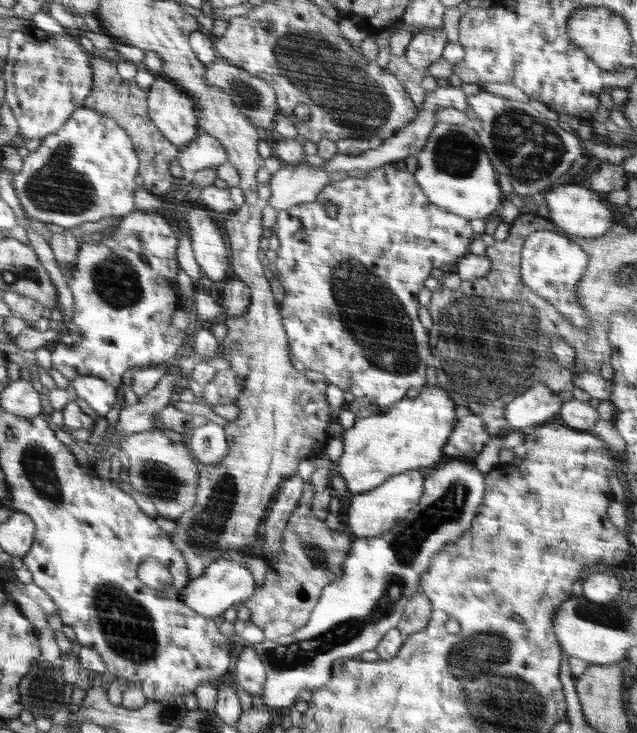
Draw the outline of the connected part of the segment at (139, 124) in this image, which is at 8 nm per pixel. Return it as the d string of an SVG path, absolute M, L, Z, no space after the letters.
M96 53L90 58L93 69L93 84L90 95L84 102L85 108L96 110L113 118L130 135L134 150L139 159L139 177L142 186L155 195L171 190L176 179L170 173L170 165L177 163L176 145L168 141L160 129L152 122L147 112L147 92L141 90L134 79L124 80L117 72L117 62L108 60Z

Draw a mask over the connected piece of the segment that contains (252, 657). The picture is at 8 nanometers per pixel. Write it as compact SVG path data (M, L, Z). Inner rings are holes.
M245 647L234 666L237 684L242 686L251 697L264 694L266 673L264 665L254 648Z

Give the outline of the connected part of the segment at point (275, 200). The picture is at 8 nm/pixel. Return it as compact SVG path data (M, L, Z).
M306 162L285 165L270 179L270 200L267 204L275 210L288 210L300 203L312 202L330 182L331 174L320 166Z

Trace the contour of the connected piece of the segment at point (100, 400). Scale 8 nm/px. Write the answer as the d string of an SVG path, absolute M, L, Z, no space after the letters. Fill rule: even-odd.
M78 376L71 381L78 397L83 398L100 417L106 416L116 400L117 388L94 376Z

